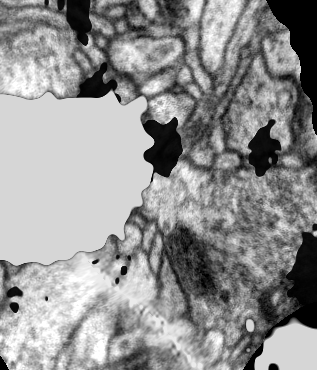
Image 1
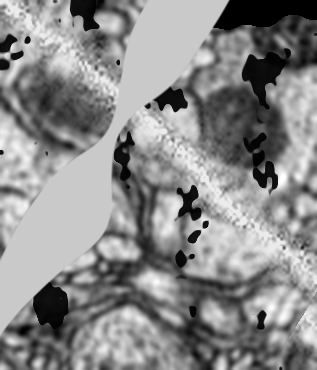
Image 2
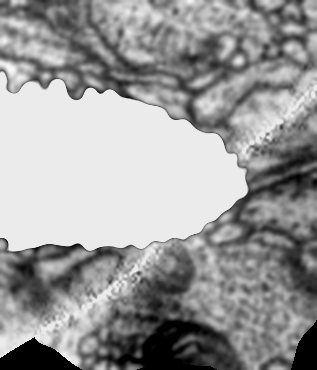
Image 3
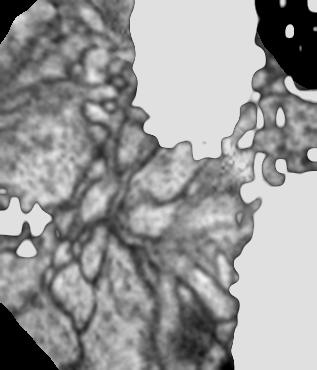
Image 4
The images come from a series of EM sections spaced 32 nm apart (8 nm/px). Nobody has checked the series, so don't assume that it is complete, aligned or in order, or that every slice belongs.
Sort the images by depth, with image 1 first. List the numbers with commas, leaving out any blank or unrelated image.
1, 4, 2, 3

